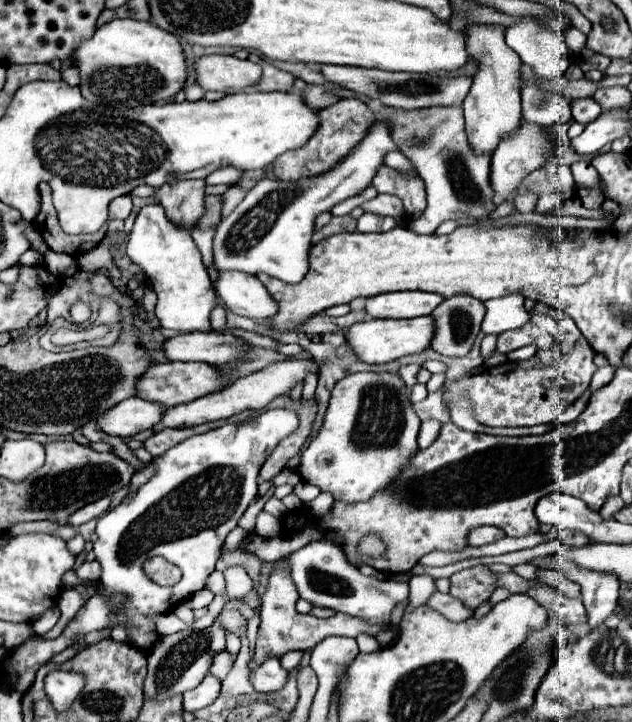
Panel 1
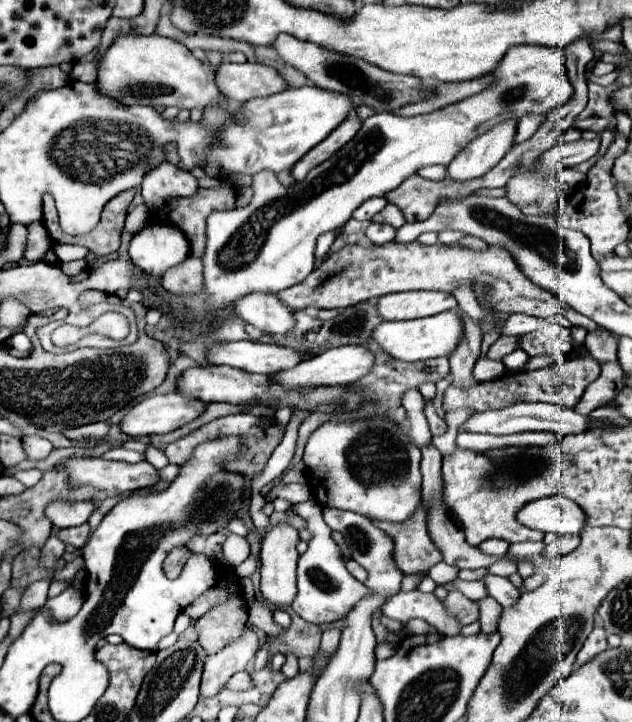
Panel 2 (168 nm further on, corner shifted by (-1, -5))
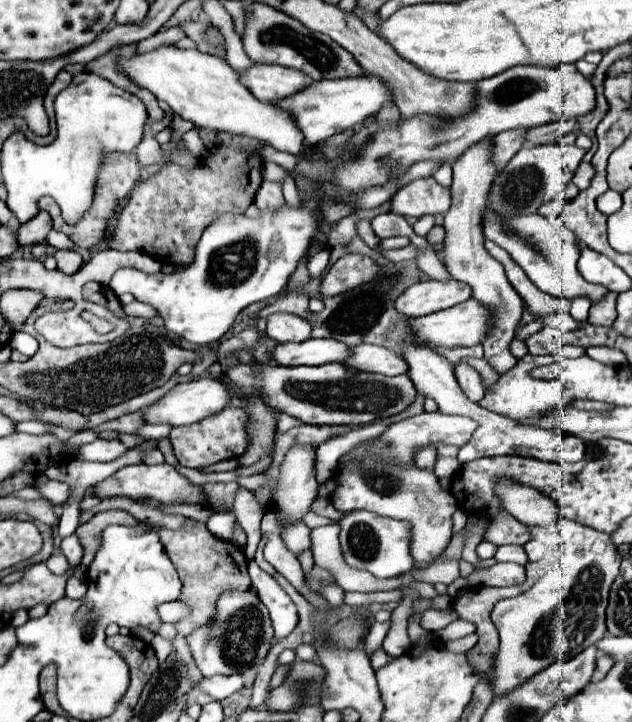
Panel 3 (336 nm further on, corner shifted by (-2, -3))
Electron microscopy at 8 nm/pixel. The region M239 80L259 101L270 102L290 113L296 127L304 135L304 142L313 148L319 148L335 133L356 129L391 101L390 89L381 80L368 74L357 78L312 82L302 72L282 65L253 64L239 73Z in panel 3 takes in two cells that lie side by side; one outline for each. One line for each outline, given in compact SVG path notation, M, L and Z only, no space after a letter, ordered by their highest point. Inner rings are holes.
M253 64L239 73L239 80L255 98L264 102L293 95L312 82L302 72L276 64Z
M372 75L338 80L321 80L311 82L307 87L270 103L290 113L296 127L304 135L307 146L319 148L335 133L346 129L356 129L366 118L376 116L380 109L391 101L390 89L381 80Z

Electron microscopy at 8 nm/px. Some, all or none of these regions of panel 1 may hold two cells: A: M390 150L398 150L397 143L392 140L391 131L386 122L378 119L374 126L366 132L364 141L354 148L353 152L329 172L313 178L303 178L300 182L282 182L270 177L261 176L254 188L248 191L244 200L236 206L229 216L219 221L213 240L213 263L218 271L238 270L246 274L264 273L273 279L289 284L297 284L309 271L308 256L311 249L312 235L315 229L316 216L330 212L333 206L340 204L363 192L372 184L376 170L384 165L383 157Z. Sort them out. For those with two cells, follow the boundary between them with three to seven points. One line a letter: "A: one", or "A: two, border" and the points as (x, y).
A: one

